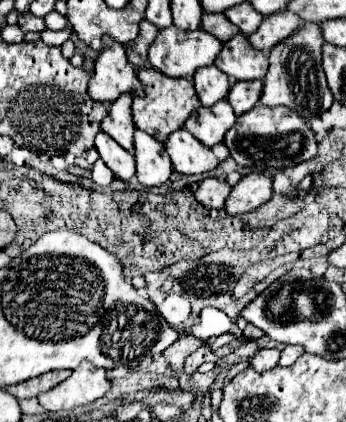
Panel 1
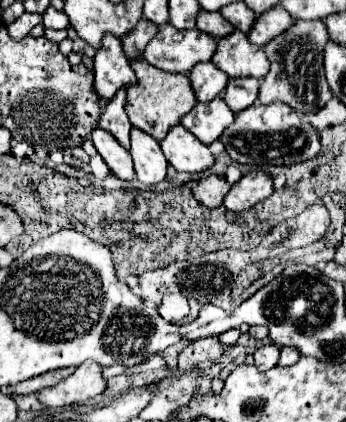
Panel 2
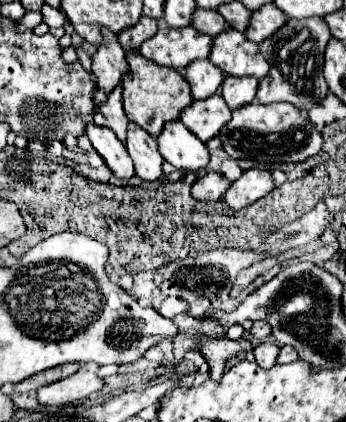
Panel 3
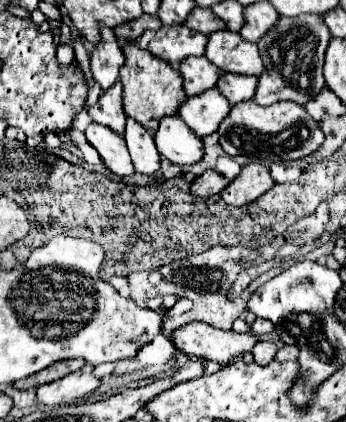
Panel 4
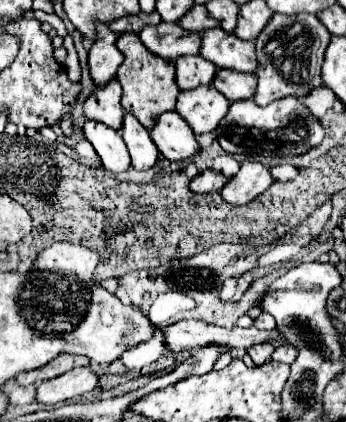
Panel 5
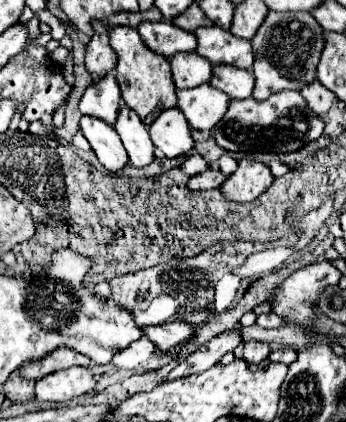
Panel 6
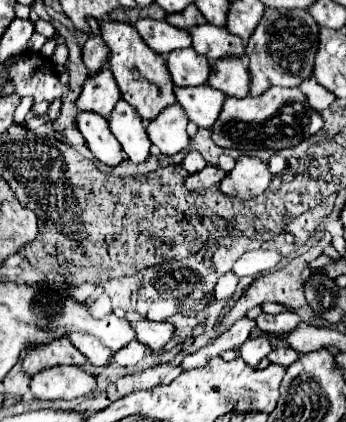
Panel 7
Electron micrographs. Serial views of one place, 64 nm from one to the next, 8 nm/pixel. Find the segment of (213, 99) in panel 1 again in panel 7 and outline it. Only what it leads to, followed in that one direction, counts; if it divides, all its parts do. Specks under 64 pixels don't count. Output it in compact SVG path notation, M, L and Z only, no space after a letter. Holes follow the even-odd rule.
M194 48L170 52L166 64L176 86L200 86L208 80L210 74L210 62L206 60L206 56L194 52Z

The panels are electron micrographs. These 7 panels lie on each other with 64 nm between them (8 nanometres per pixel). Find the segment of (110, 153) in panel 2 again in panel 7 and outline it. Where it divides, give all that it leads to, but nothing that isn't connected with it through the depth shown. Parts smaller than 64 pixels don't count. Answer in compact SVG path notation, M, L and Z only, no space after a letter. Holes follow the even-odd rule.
M78 112L76 116L78 130L82 132L90 152L106 166L116 166L124 160L118 140L108 128L108 120L96 112Z

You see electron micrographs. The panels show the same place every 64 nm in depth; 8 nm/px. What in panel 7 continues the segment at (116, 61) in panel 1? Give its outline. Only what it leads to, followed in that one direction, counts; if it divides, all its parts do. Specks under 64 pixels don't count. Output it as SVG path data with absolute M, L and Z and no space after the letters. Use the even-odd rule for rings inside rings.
M88 18L90 24L90 36L82 48L82 60L88 68L88 72L98 72L108 58L108 46L104 44L100 36L100 24L96 18Z

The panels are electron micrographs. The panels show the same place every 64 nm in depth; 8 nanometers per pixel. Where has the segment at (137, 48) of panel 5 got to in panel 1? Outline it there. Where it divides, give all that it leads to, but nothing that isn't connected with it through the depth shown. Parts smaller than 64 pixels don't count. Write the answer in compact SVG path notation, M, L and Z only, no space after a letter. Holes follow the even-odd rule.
M138 68L138 80L142 82L142 94L132 92L132 118L138 130L144 130L146 134L154 136L158 142L166 142L168 134L182 128L186 118L200 108L200 100L194 92L194 86L190 80L172 80L170 76L164 76L162 72L156 72L156 68Z

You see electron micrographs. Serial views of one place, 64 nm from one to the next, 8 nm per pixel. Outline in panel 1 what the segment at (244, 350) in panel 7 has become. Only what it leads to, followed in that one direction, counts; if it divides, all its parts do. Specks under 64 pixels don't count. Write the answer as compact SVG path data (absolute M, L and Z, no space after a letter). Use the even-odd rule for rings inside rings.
M262 348L252 356L252 368L256 372L270 370L270 368L274 368L278 364L278 358L280 358L280 350L278 348Z

